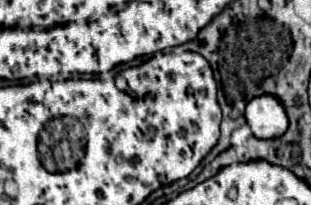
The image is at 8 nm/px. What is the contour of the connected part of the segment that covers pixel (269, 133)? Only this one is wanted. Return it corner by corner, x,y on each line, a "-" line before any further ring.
270,95
252,99
246,107
246,121
258,139
276,139
282,137
288,129
288,119
282,103
276,103

